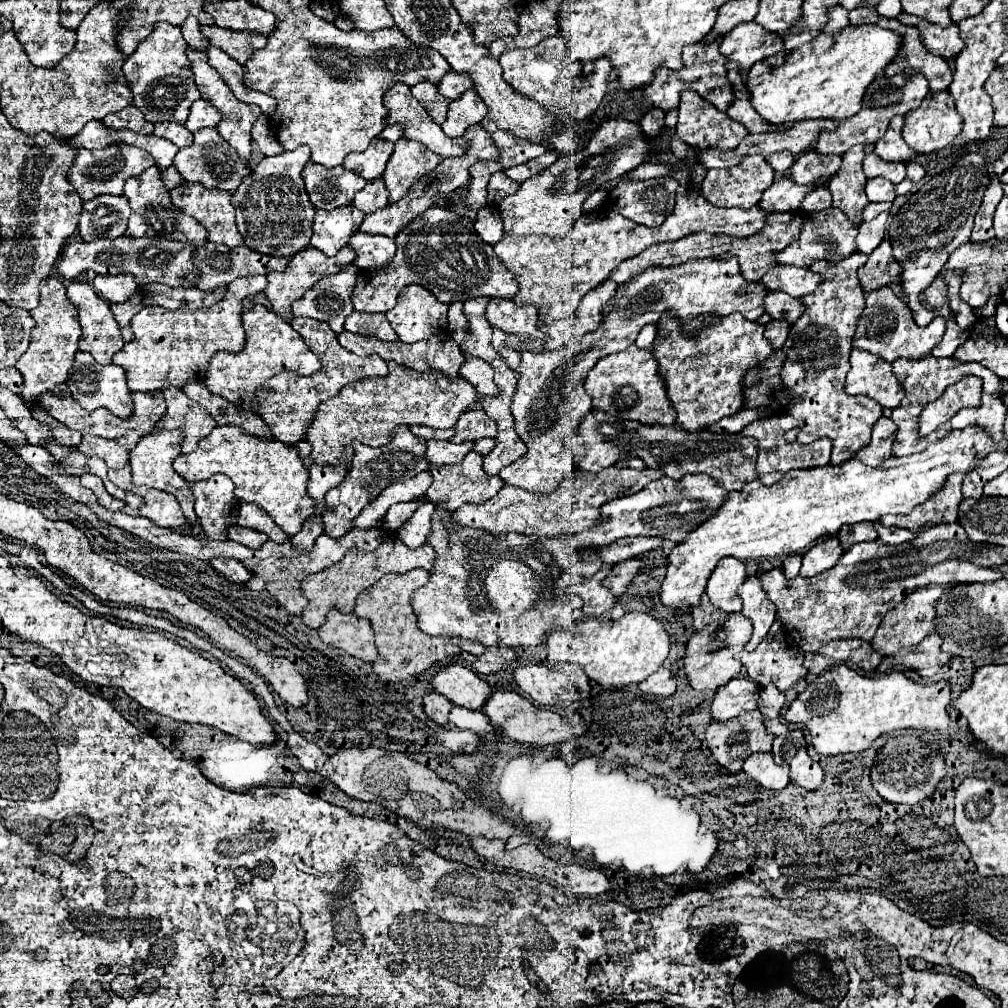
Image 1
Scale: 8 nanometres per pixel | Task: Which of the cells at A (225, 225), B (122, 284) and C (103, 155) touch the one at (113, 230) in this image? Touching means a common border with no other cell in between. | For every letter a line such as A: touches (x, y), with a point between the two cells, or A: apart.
A: apart
B: apart
C: touches (103, 194)

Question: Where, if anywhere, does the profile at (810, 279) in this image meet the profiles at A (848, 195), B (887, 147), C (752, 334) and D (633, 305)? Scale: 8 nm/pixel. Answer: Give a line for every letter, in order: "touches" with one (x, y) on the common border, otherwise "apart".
A: apart
B: apart
C: apart
D: touches (763, 286)

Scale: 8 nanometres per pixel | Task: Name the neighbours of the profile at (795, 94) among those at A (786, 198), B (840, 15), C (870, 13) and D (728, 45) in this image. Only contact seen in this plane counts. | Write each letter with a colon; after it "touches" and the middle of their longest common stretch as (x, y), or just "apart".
A: apart
B: touches (834, 33)
C: touches (866, 23)
D: touches (761, 60)

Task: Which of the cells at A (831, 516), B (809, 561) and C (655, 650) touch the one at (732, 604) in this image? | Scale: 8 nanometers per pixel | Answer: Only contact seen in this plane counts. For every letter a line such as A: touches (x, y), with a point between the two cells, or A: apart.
A: touches (717, 563)
B: apart
C: apart

